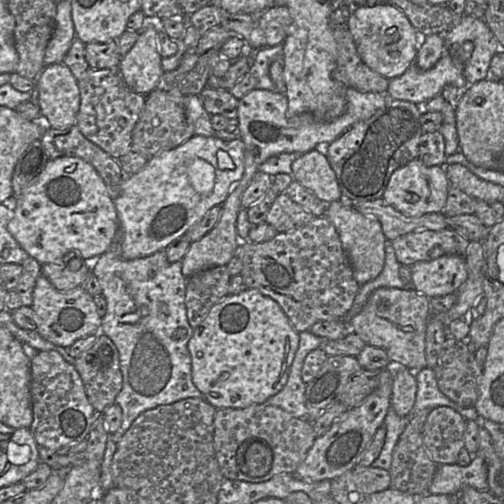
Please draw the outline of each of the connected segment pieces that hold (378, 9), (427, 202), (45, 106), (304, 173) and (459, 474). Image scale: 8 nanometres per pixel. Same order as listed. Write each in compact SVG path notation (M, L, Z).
M392 4L353 7L346 27L355 42L361 60L373 71L387 79L401 76L416 61L416 35L407 16Z
M414 159L395 170L381 197L397 211L410 217L441 212L445 206L450 183L443 166L426 166Z
M64 63L45 66L42 73L33 80L39 92L39 110L41 115L49 121L51 128L66 129L76 125L76 118L80 108L80 93L78 80Z
M312 149L299 155L292 163L293 180L328 203L341 200L342 193L325 154Z
M472 455L467 466L457 464L438 465L429 495L453 495L470 486L478 491L488 491L487 466L482 455Z

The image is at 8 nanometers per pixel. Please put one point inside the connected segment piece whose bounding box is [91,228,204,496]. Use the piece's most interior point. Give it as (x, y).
(146, 318)

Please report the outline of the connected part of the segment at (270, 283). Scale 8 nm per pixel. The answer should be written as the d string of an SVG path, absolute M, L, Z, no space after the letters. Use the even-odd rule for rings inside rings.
M325 216L315 217L295 230L278 233L270 241L255 243L244 240L240 245L243 247L241 276L247 289L258 289L275 300L298 333L309 330L317 321L342 319L351 308L360 285L353 276L335 226Z

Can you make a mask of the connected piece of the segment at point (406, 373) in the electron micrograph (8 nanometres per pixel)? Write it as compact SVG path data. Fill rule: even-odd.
M392 362L387 368L393 376L391 406L399 416L406 416L412 410L417 392L415 374L399 362Z

